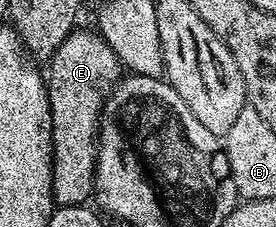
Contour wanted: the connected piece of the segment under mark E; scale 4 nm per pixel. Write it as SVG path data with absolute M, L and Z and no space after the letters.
M76 28L46 63L45 81L51 101L51 194L56 207L81 206L95 189L95 151L99 116L107 95L121 81L118 56L102 34Z

